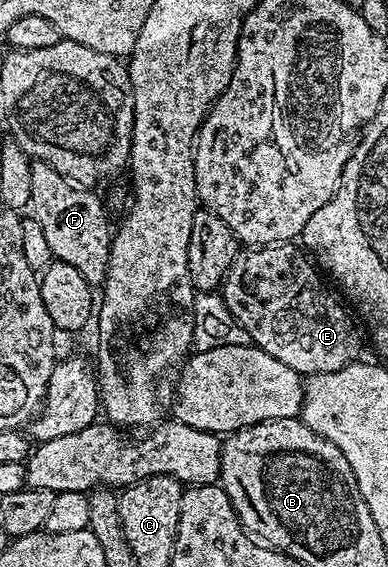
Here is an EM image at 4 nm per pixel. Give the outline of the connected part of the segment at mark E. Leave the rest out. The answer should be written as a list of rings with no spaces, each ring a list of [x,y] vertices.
[[[288,241],[250,248],[239,253],[232,268],[226,273],[220,293],[228,312],[232,312],[232,316],[244,328],[247,339],[264,352],[268,352],[268,356],[276,356],[280,364],[288,364],[288,368],[303,376],[336,372],[351,362],[359,361],[362,338],[358,335],[359,323],[355,315],[350,315],[345,310],[347,307],[343,299],[329,285],[326,287],[321,277],[323,278],[323,275],[312,261],[311,255],[301,245]]]

